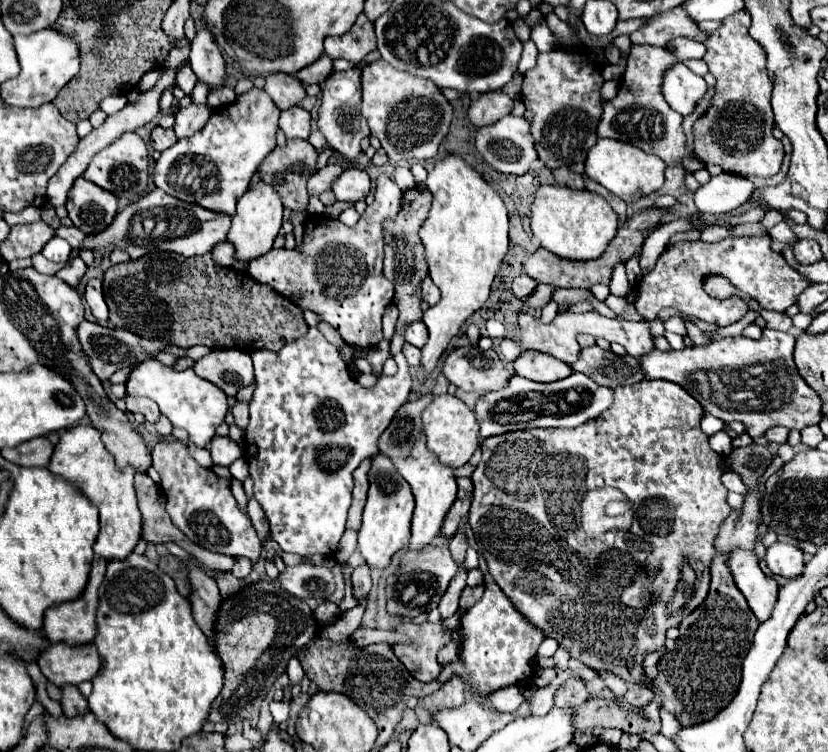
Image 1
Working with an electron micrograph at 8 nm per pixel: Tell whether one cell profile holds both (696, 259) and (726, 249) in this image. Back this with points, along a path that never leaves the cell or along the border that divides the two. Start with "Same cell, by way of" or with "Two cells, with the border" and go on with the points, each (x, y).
Same cell, by way of (711, 253)

